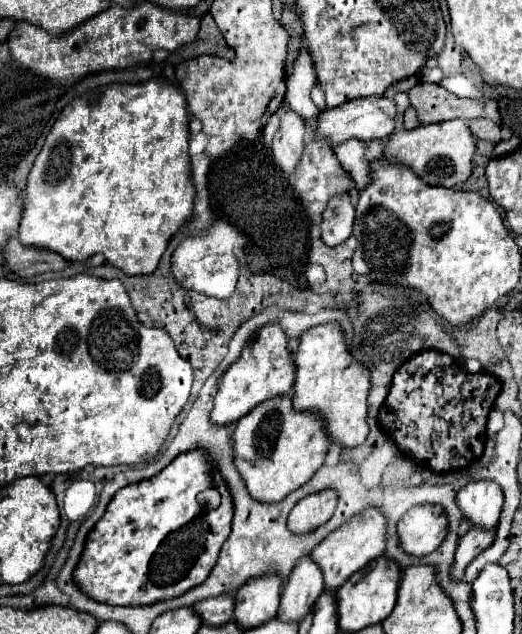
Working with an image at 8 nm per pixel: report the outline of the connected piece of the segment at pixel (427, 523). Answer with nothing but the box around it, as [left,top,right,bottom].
[399,503,449,555]

